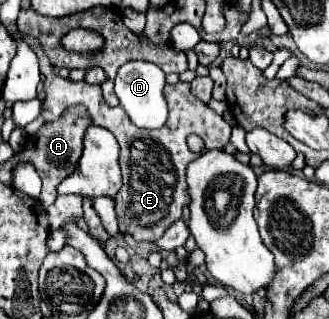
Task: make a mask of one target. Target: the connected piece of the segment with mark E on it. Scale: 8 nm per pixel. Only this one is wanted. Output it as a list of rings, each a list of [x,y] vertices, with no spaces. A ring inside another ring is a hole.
[[[18,32],[18,38],[24,40],[36,54],[40,60],[40,72],[44,74],[44,100],[42,100],[42,112],[40,116],[30,122],[26,126],[28,134],[34,134],[44,122],[56,120],[62,116],[62,112],[68,106],[74,104],[84,104],[92,124],[108,128],[122,152],[120,152],[120,166],[122,166],[122,188],[116,194],[116,216],[118,216],[118,226],[122,234],[130,234],[136,242],[154,242],[158,238],[162,238],[162,234],[166,232],[168,226],[172,226],[180,216],[182,216],[182,206],[186,206],[190,202],[188,198],[188,184],[186,184],[186,166],[188,162],[192,162],[198,154],[190,152],[186,138],[190,134],[198,134],[200,138],[204,138],[206,148],[224,148],[230,142],[230,132],[232,126],[224,120],[200,120],[200,104],[202,100],[196,100],[196,96],[192,96],[190,92],[190,84],[188,82],[178,82],[178,84],[166,84],[164,86],[164,96],[168,100],[168,120],[162,128],[158,130],[146,130],[146,128],[136,128],[130,120],[128,114],[124,112],[124,108],[116,106],[108,106],[102,98],[102,90],[100,86],[90,86],[88,82],[80,80],[74,82],[70,78],[62,78],[56,68],[50,64],[46,52],[42,50],[40,42],[32,36],[26,36],[22,32]]]

